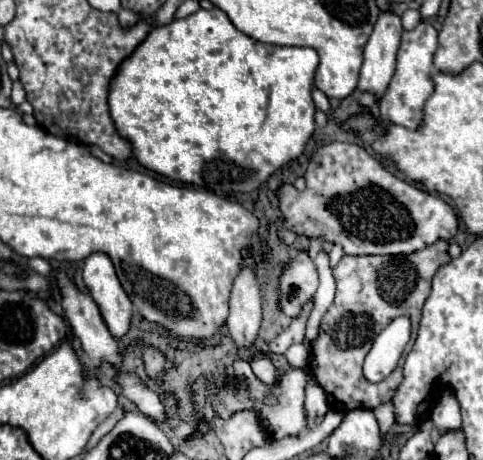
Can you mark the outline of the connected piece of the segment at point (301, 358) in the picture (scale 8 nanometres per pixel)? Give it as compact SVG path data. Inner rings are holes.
M292 344L284 356L292 368L304 368L308 362L308 350L304 344Z

